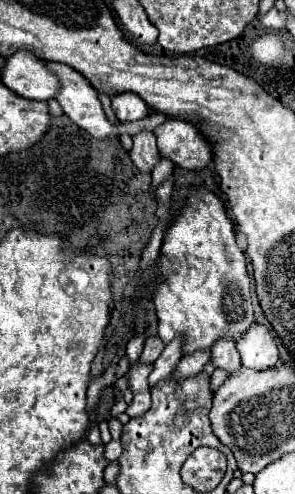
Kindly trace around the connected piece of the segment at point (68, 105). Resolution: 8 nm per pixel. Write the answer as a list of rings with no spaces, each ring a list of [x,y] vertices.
[[[50,61],[50,63],[44,63],[44,65],[48,67],[48,71],[52,71],[52,73],[58,75],[60,91],[58,91],[58,95],[56,95],[56,101],[60,103],[62,111],[64,111],[78,127],[86,129],[86,131],[88,131],[90,135],[94,135],[96,139],[110,137],[110,135],[128,134],[134,136],[140,132],[138,129],[140,129],[140,125],[142,125],[142,120],[120,123],[117,126],[112,125],[112,123],[106,119],[106,115],[104,115],[104,109],[102,109],[102,105],[100,105],[100,101],[98,101],[96,89],[94,89],[78,71],[74,71],[72,67],[68,67],[68,65],[64,65],[64,63],[52,63],[52,61]]]

